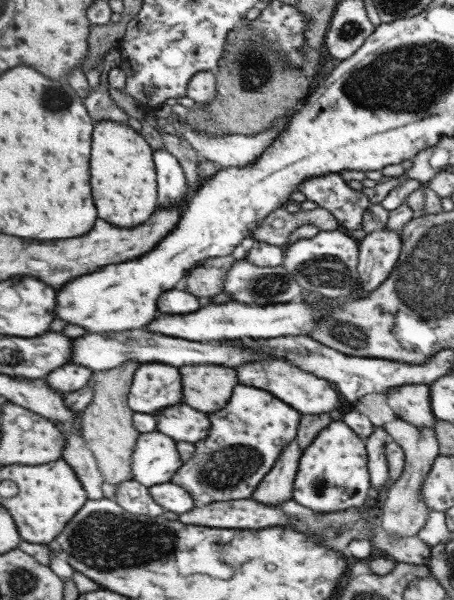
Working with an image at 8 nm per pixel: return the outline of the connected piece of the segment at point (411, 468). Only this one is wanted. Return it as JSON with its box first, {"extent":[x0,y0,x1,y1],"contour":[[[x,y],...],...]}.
{"extent":[375,416,438,538],"contour":[[[395,416],[391,421],[386,421],[382,428],[389,434],[404,454],[404,465],[401,476],[389,487],[383,505],[375,511],[381,527],[387,534],[397,534],[404,538],[416,534],[427,521],[427,506],[420,496],[420,487],[423,486],[425,475],[438,453],[438,443],[434,430],[428,427],[418,428]]]}

